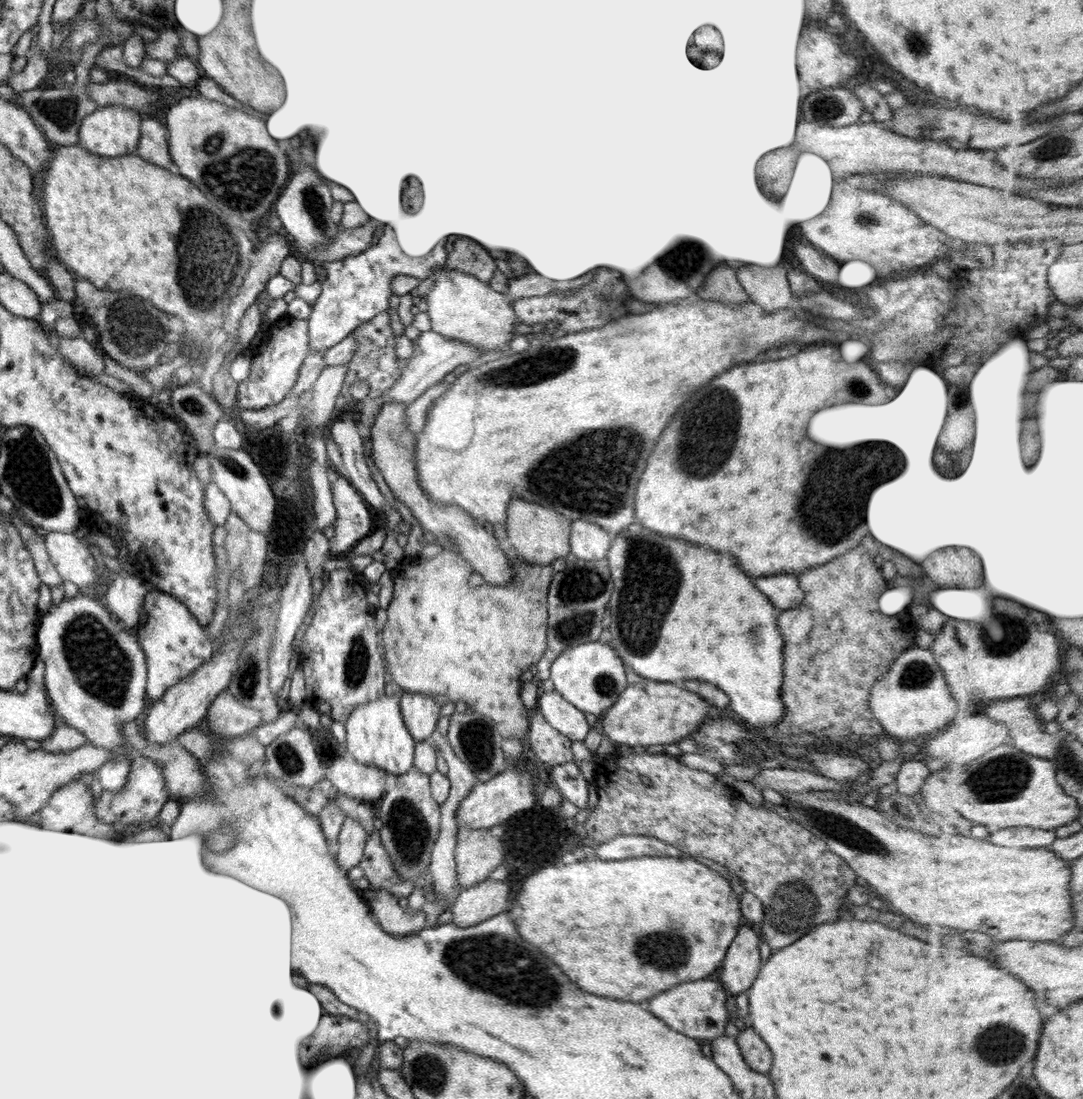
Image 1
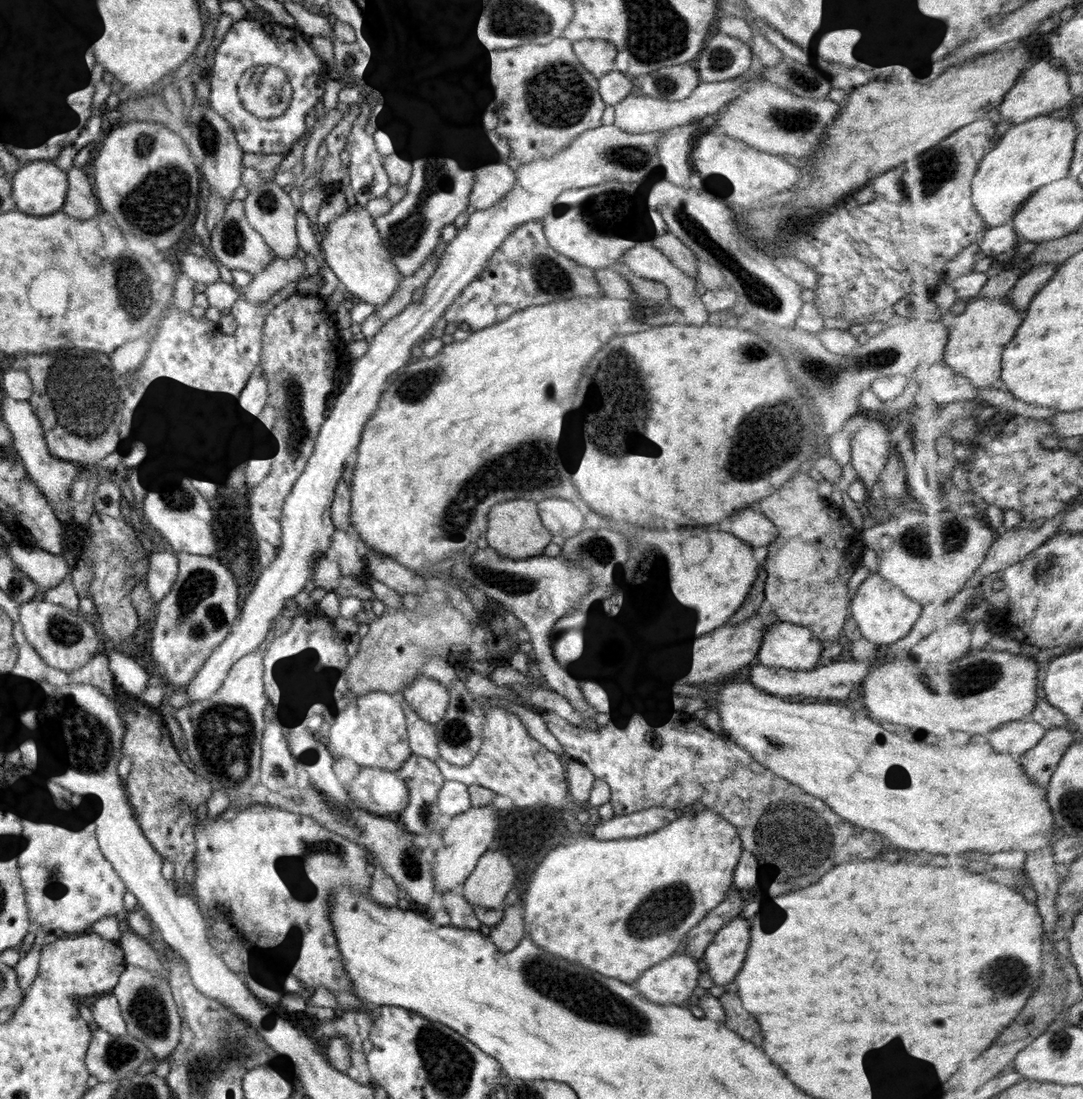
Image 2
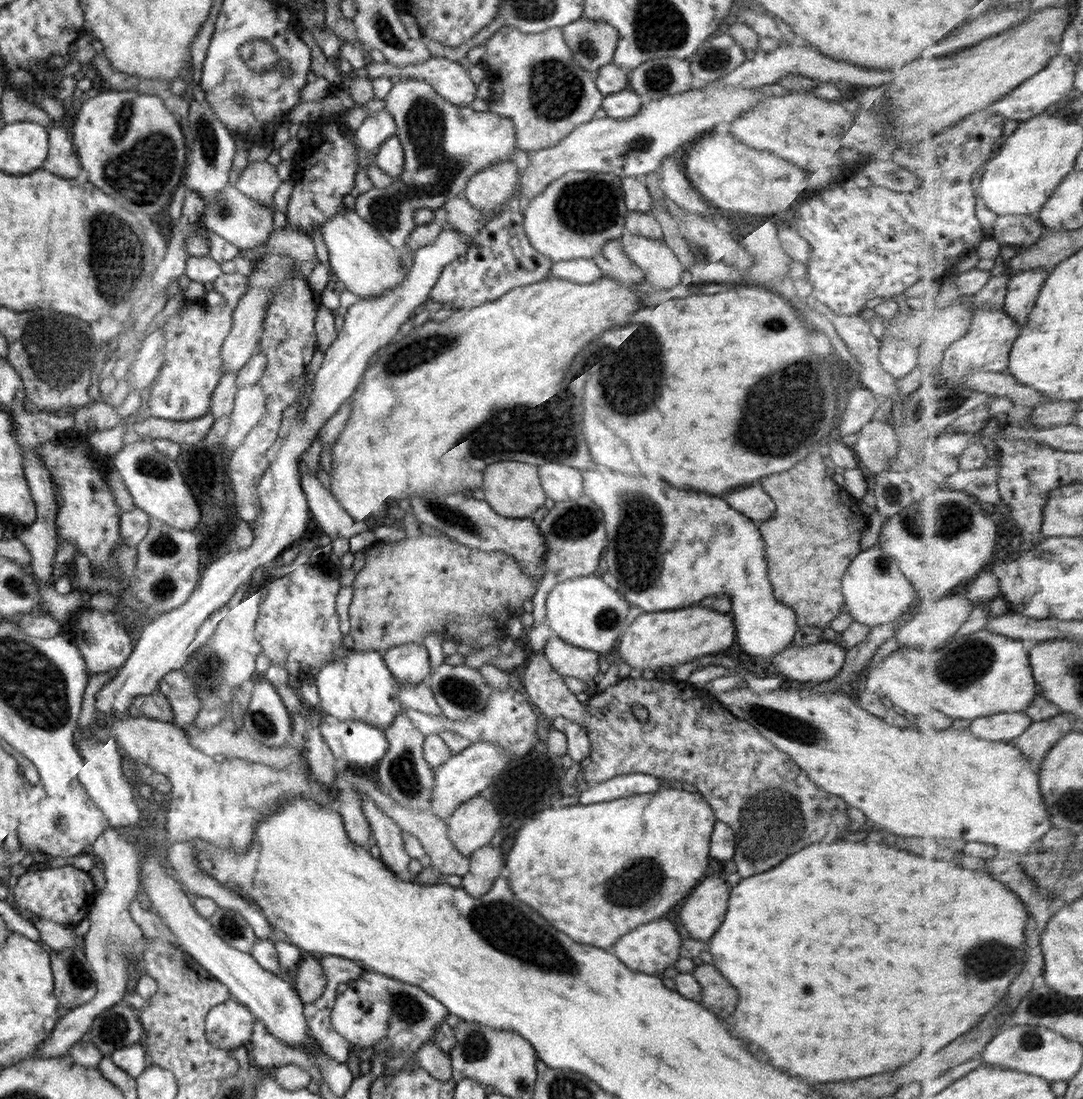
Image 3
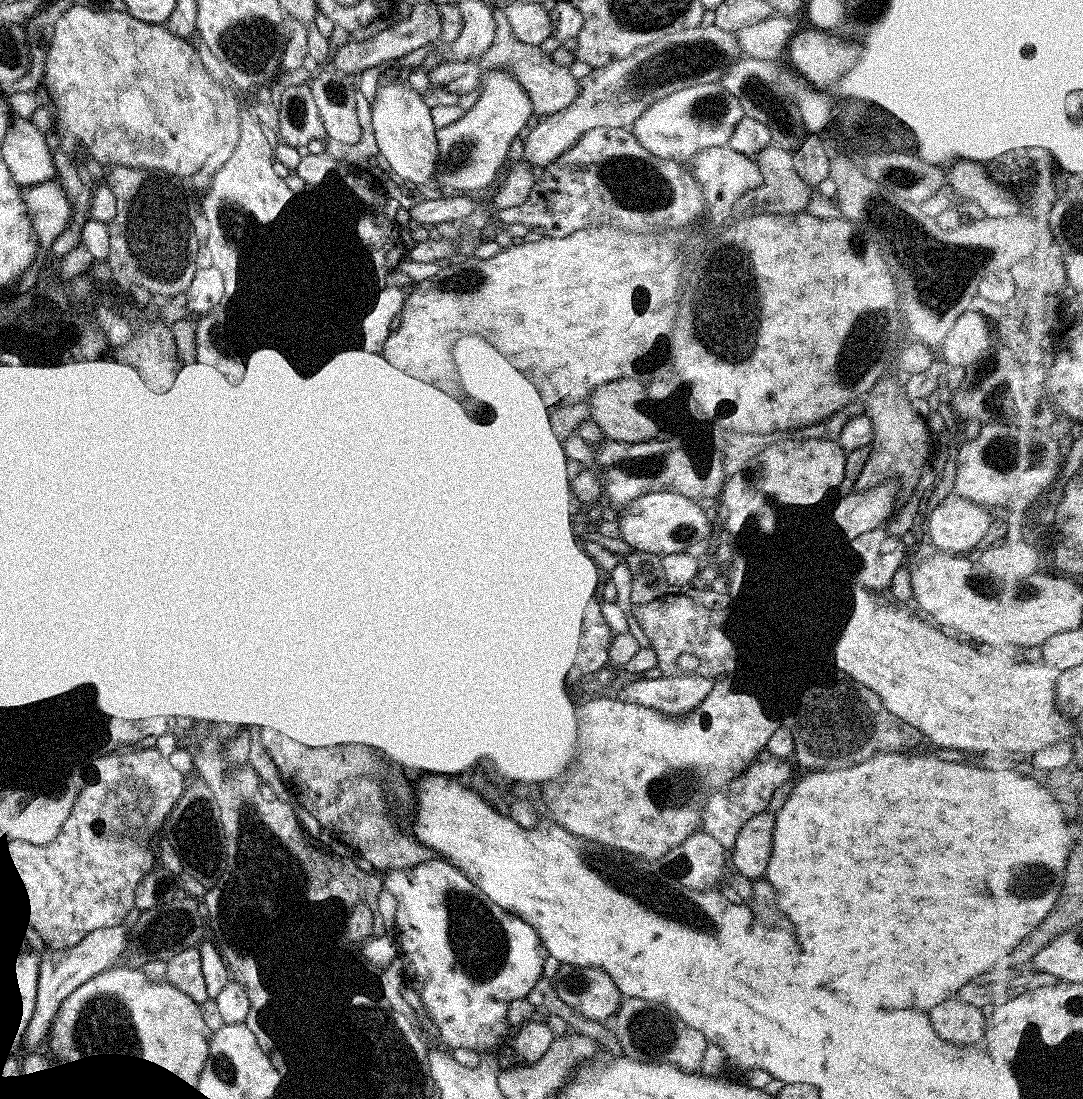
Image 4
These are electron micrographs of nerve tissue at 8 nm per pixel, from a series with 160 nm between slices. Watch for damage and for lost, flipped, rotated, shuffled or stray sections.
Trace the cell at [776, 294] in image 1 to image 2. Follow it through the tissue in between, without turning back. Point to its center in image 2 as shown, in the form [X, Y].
[644, 260]

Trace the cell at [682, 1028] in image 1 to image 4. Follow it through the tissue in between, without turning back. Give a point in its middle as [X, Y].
[700, 864]

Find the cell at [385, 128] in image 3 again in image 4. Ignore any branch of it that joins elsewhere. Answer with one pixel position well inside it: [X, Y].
[477, 37]

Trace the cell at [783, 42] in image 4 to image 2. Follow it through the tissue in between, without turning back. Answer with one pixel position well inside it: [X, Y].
[673, 146]

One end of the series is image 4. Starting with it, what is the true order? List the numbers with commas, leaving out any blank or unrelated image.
4, 2, 3, 1

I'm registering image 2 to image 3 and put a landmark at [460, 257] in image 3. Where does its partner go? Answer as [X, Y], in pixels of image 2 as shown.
[481, 276]

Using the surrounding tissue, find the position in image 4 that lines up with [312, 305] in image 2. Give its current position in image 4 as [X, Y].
[374, 194]

